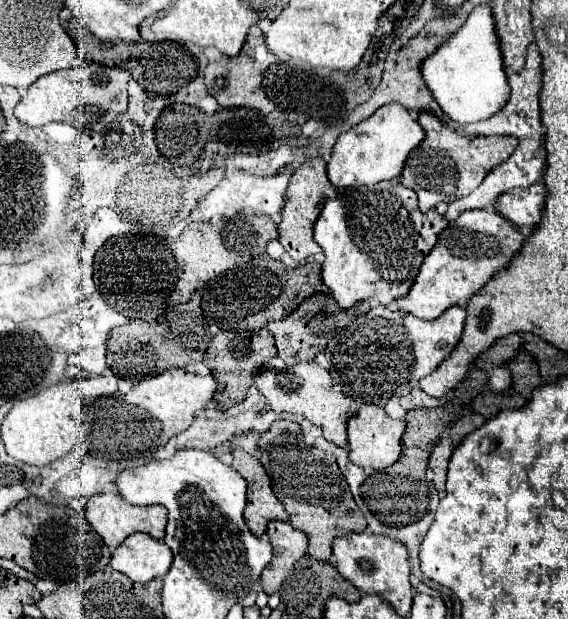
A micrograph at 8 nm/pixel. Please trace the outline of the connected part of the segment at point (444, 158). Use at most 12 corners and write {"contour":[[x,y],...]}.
{"contour":[[420,115],[400,183],[420,211],[478,187],[518,147]]}

